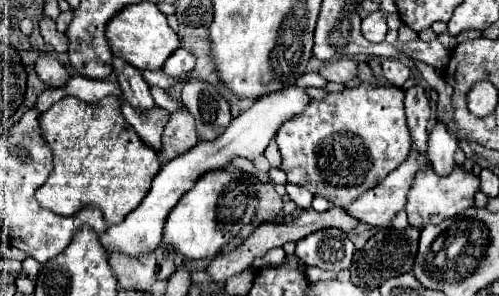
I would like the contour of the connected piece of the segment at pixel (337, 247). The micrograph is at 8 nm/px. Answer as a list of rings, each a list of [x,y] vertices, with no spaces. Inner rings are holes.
[[[322,228],[304,240],[296,242],[296,256],[308,264],[322,270],[340,272],[352,264],[354,244],[346,232],[338,228]]]

